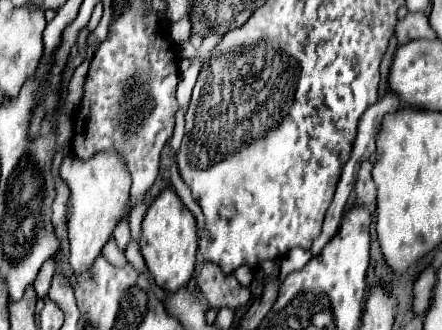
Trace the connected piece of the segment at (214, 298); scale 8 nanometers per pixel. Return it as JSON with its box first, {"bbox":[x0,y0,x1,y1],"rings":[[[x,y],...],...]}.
{"bbox":[198,263,250,309],"rings":[[[212,263],[202,265],[202,271],[198,275],[198,289],[206,299],[206,303],[214,309],[220,309],[220,307],[240,309],[250,299],[248,287],[242,287],[240,283],[236,283],[232,275],[224,275]]]}

